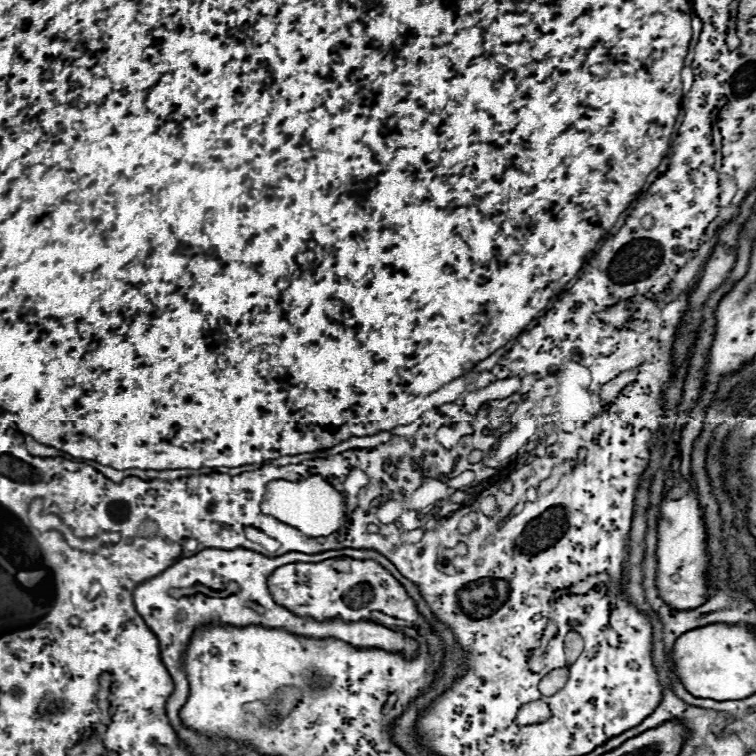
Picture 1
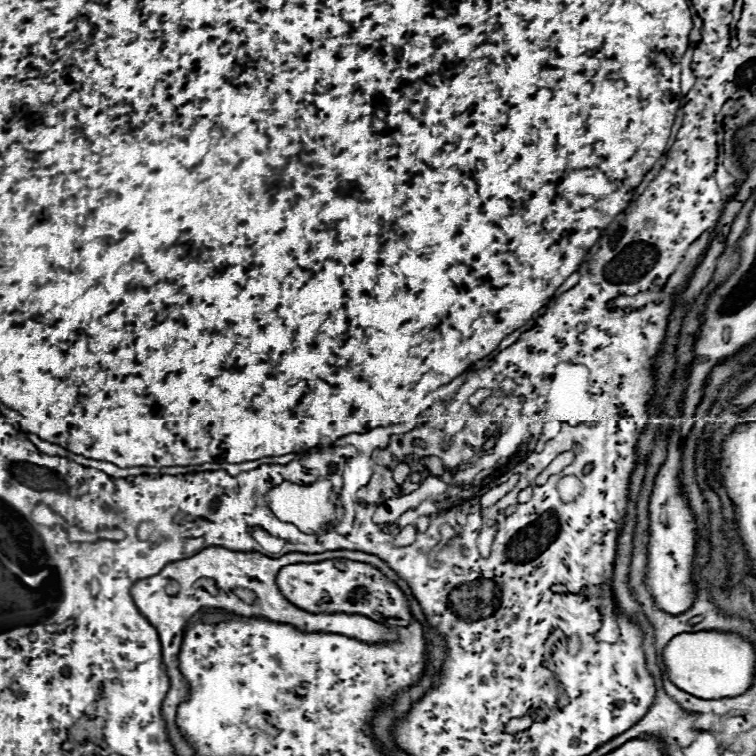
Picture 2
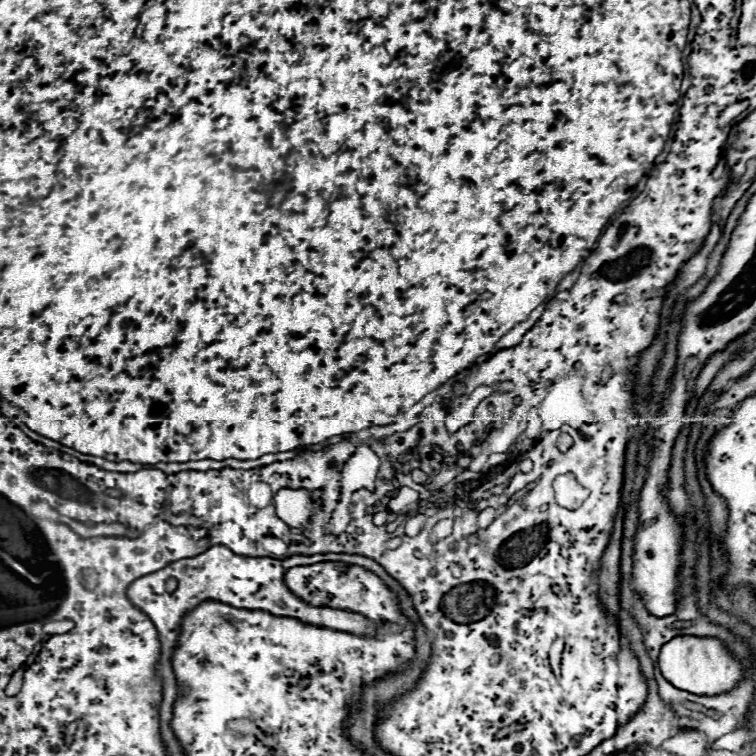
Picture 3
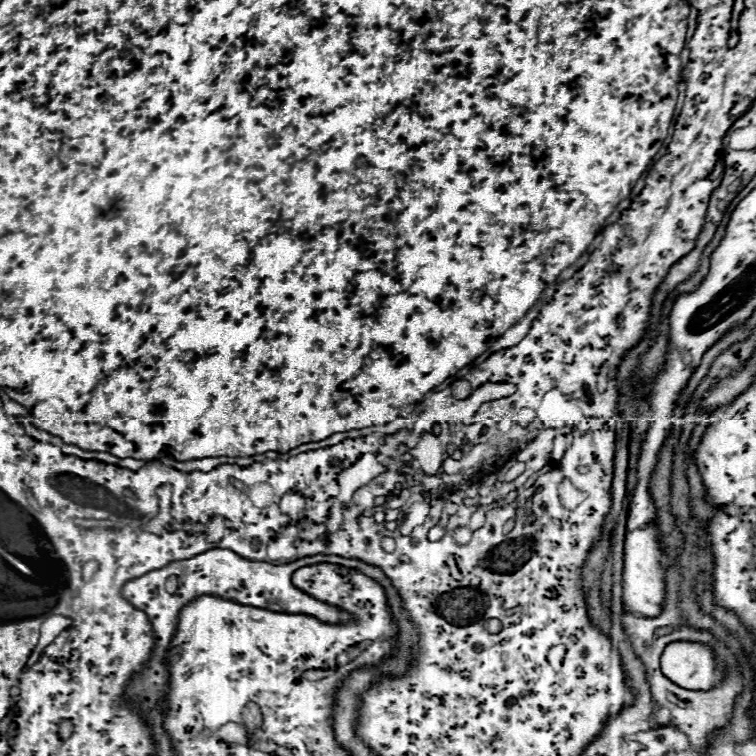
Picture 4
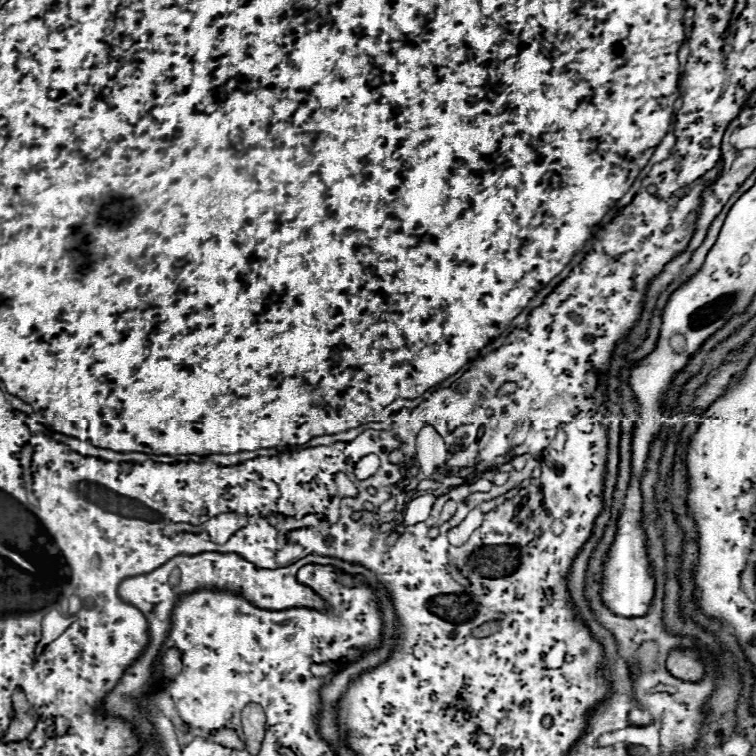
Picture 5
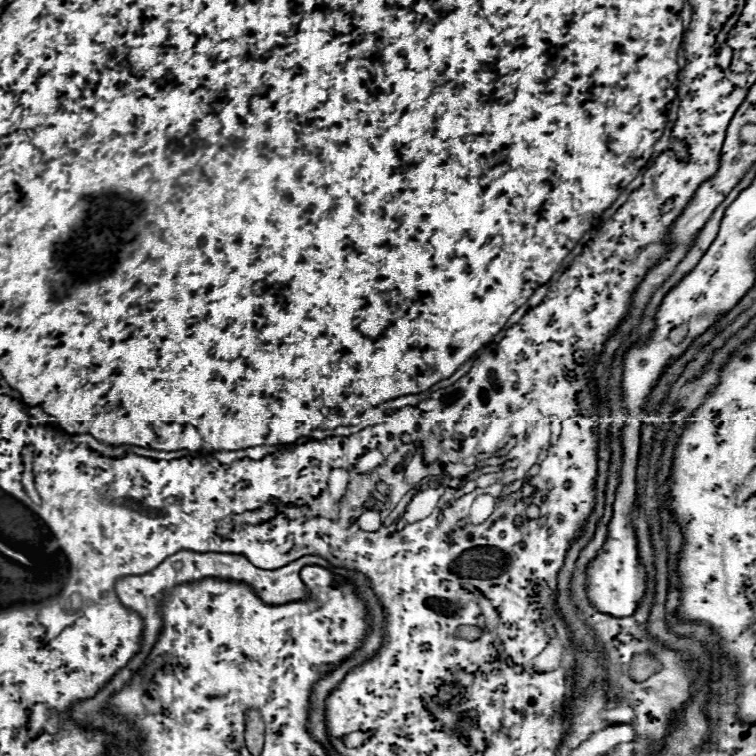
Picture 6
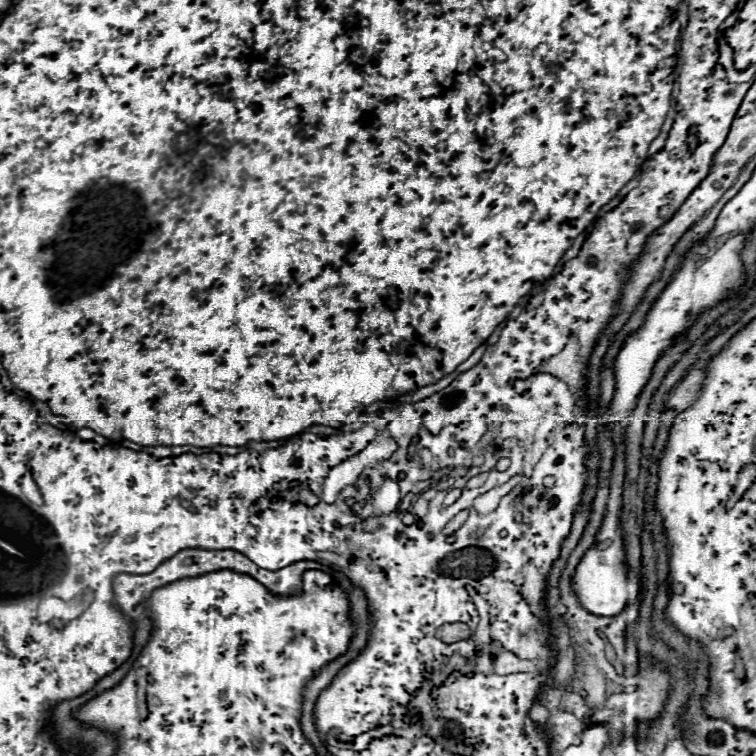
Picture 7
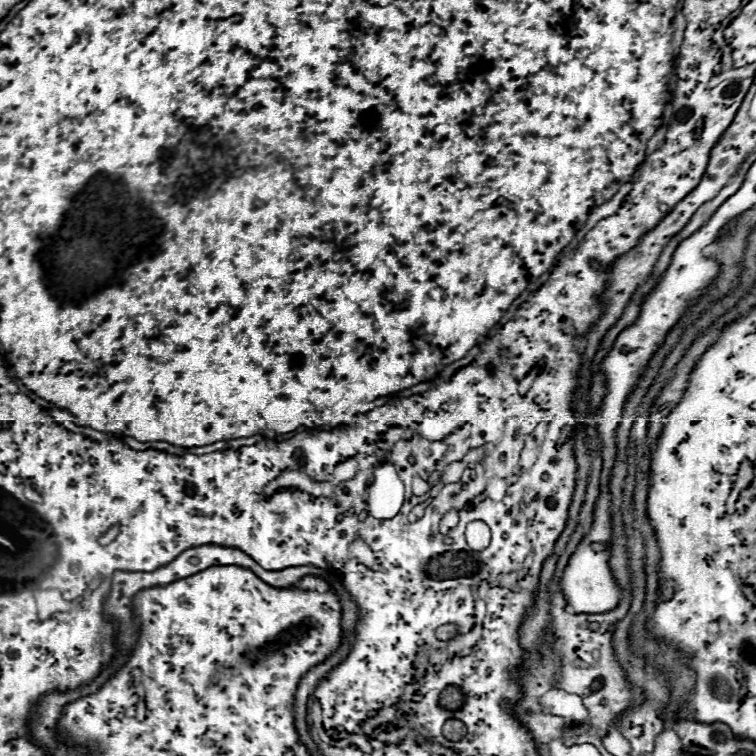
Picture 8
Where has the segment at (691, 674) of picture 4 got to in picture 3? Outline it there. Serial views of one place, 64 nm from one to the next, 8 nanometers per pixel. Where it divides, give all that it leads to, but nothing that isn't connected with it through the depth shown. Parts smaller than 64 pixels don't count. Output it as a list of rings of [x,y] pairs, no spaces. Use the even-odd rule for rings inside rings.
[[[678,636],[678,638],[674,638],[662,646],[658,664],[660,664],[662,676],[670,684],[674,684],[680,690],[700,694],[700,696],[712,696],[712,694],[728,692],[742,678],[740,662],[732,654],[728,654],[728,650],[716,638]]]

